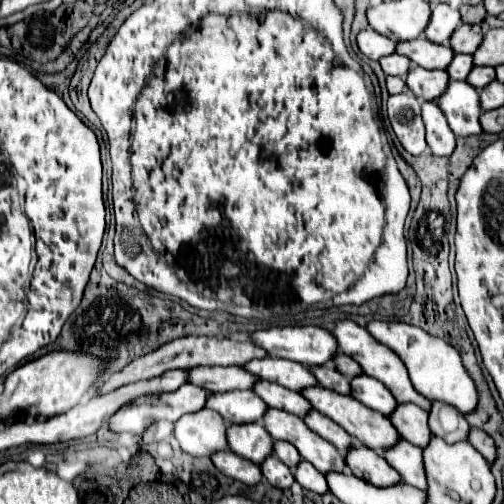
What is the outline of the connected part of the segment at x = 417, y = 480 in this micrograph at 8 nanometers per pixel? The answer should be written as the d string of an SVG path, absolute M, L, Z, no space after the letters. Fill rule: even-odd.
M403 440L385 452L385 460L403 476L403 480L419 490L427 490L425 466L421 458L421 448Z

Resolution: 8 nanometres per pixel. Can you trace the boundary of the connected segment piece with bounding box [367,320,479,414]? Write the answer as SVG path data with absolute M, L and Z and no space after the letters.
M369 322L367 330L371 332L373 338L377 338L381 344L389 346L395 354L399 354L399 358L403 360L403 364L409 370L409 378L413 388L423 394L427 400L439 400L445 404L455 406L461 414L469 414L477 408L479 402L479 392L475 388L475 382L471 380L471 376L467 374L459 352L447 344L445 340L427 334L425 330L411 326L411 324L403 324L399 322L399 330L395 328L395 332L391 330L391 326L387 322Z

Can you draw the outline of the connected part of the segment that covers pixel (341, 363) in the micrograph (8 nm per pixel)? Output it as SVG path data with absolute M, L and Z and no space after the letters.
M339 352L339 354L335 356L335 366L337 366L337 370L339 370L341 374L345 374L347 378L355 378L357 374L363 374L361 366L359 366L353 358L349 358L347 354L343 354L343 352Z

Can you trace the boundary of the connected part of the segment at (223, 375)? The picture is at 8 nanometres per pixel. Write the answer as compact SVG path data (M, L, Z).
M201 366L189 370L189 382L193 382L195 386L203 386L211 392L227 392L227 390L251 390L253 382L259 382L259 378L241 366L227 368Z

